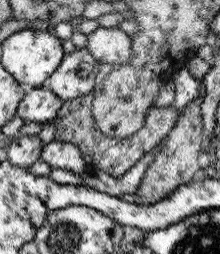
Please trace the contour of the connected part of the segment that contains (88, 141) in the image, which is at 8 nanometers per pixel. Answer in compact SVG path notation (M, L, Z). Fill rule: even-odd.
M90 92L87 95L63 102L52 121L55 123L54 141L64 142L79 149L86 173L103 172L115 178L119 178L127 170L133 169L138 159L155 149L167 137L169 130L175 125L182 112L182 110L177 112L171 106L163 108L152 106L147 111L147 117L145 117L141 129L135 131L127 139L117 139L104 135L96 126L91 117L91 99L92 93Z

